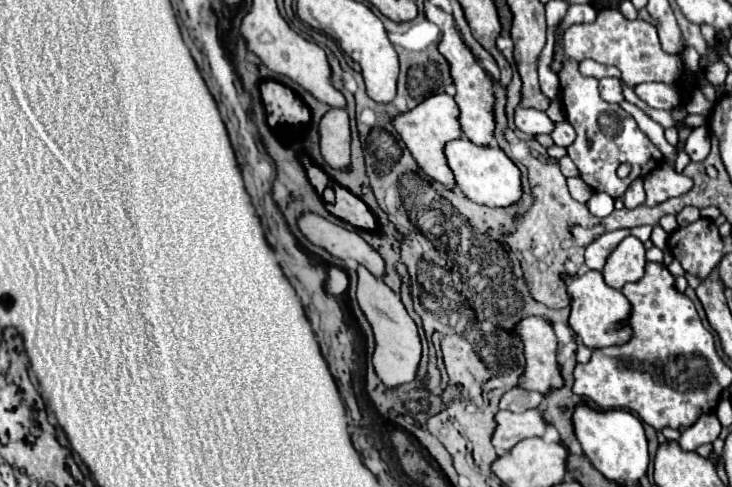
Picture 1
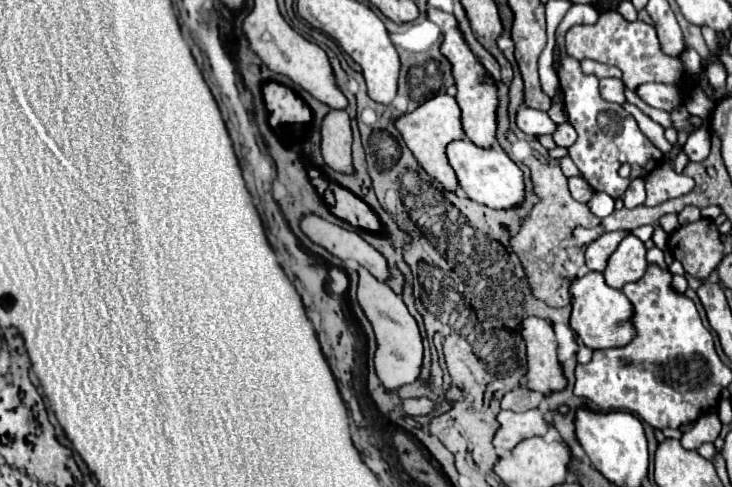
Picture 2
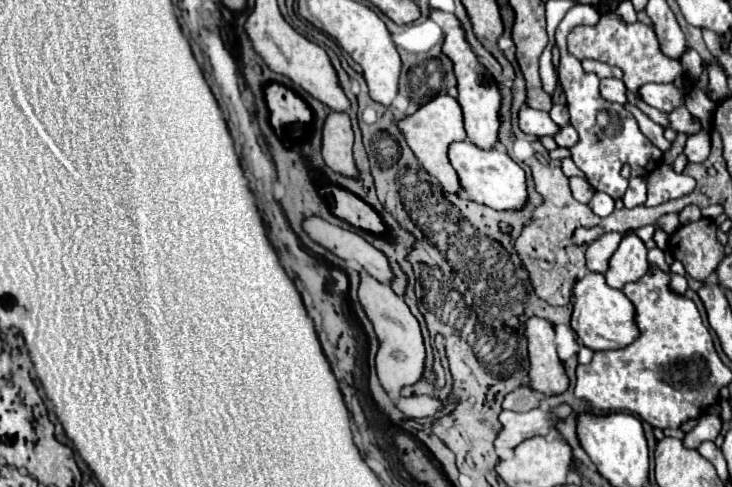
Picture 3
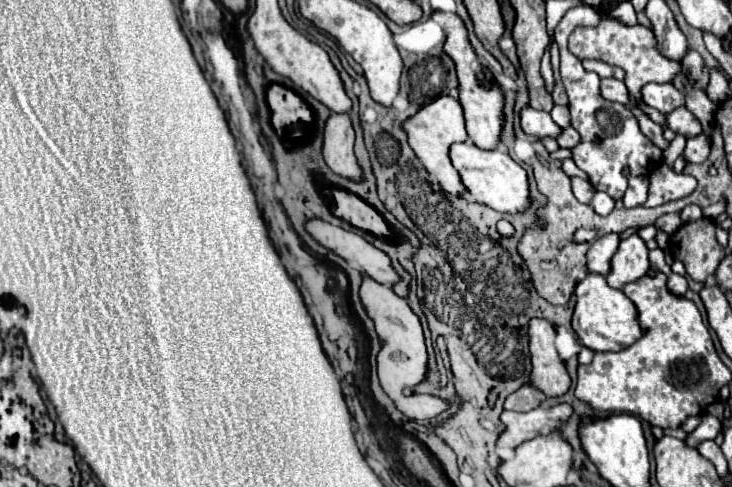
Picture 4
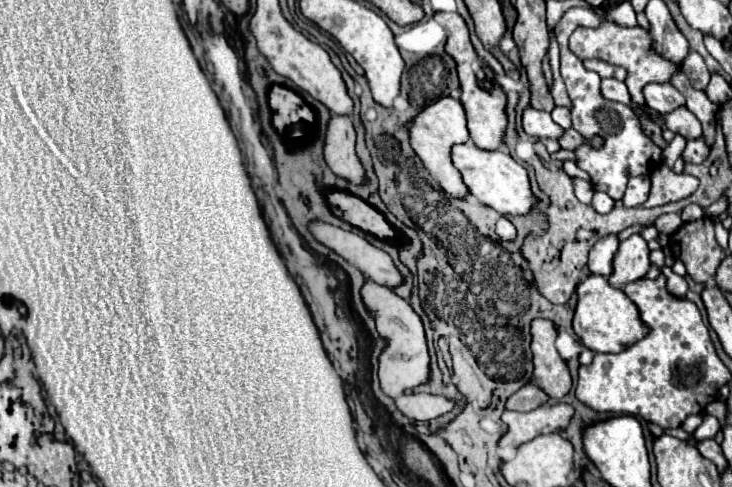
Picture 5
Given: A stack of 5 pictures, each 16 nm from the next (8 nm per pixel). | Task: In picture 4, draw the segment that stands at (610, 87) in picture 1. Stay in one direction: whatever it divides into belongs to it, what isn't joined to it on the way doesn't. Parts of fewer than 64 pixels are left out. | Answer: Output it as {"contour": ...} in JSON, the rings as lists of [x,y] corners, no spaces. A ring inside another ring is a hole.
{"contour":[[[604,78],[602,84],[600,84],[600,90],[602,90],[602,96],[606,100],[612,100],[612,102],[620,102],[620,104],[630,104],[630,96],[628,96],[628,88],[622,80],[616,80],[616,78]]]}

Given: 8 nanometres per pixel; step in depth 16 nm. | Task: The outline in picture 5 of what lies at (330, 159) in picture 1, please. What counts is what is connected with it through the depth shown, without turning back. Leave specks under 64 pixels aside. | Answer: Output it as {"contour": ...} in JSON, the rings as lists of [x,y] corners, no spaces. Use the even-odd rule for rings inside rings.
{"contour":[[[332,116],[326,132],[324,158],[330,170],[352,184],[368,184],[364,166],[356,154],[356,130],[348,116]]]}

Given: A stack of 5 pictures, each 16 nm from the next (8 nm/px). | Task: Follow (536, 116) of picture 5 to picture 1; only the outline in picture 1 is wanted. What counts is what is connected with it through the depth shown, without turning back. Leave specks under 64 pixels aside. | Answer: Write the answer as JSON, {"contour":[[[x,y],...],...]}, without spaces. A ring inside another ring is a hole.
{"contour":[[[518,108],[516,110],[516,126],[524,132],[524,134],[530,134],[530,136],[536,136],[536,134],[552,134],[552,128],[554,128],[554,122],[548,118],[546,112],[540,112],[540,110],[534,110],[534,108]]]}

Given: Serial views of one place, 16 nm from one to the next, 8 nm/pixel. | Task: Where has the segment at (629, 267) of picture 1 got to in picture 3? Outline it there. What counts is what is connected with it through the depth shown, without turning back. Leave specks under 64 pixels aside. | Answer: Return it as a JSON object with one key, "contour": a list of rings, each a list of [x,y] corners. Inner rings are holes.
{"contour":[[[626,236],[614,256],[610,258],[610,268],[606,272],[606,284],[612,288],[622,288],[628,282],[636,282],[642,278],[650,264],[648,264],[648,248],[646,244],[636,236]]]}

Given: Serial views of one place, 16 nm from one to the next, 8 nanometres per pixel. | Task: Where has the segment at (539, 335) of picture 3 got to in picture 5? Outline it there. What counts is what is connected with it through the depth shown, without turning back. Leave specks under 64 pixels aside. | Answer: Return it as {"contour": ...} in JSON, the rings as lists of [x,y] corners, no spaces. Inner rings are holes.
{"contour":[[[550,320],[532,322],[532,354],[534,354],[534,378],[550,398],[564,398],[572,388],[572,378],[566,360],[556,350],[556,324]]]}

